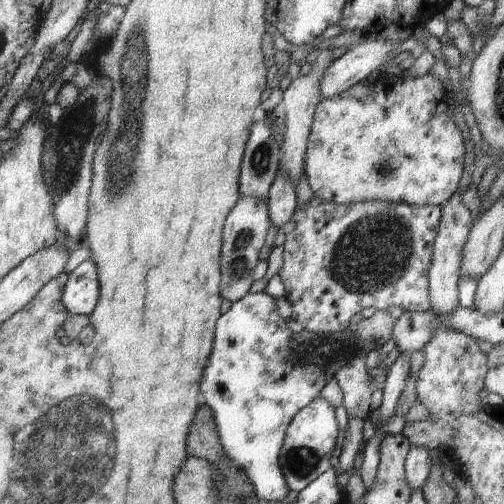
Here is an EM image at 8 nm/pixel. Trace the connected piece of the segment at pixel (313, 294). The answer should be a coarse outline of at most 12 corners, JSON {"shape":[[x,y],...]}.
{"shape":[[295,204],[276,273],[306,331],[429,310],[439,206]]}

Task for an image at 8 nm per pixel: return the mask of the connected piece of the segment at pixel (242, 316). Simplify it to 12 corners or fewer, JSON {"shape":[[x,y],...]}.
{"shape":[[265,291],[219,316],[199,384],[225,454],[281,502],[287,425],[330,379]]}

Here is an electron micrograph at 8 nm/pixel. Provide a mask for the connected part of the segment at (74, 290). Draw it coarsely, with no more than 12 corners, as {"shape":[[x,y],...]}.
{"shape":[[83,261],[63,290],[71,315],[91,316],[100,299],[97,264]]}

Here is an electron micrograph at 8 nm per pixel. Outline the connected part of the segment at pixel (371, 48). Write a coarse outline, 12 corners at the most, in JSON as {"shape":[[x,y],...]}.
{"shape":[[393,42],[346,48],[319,82],[320,98],[341,94],[397,55]]}

